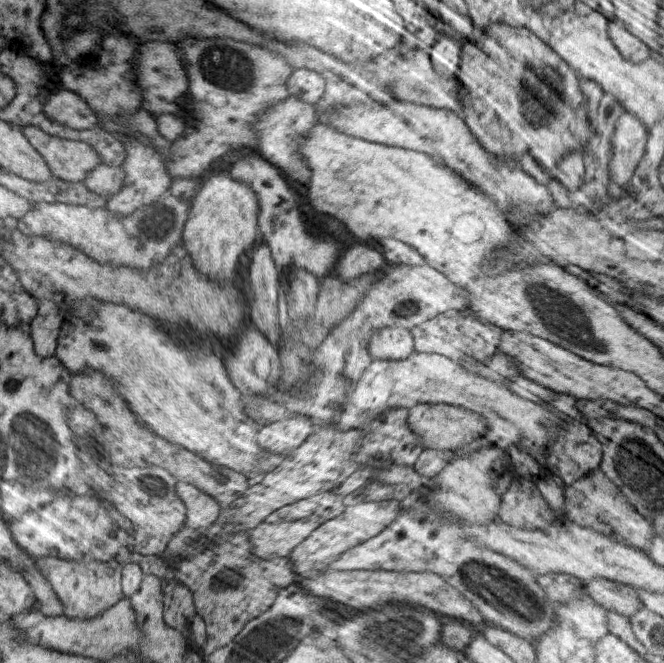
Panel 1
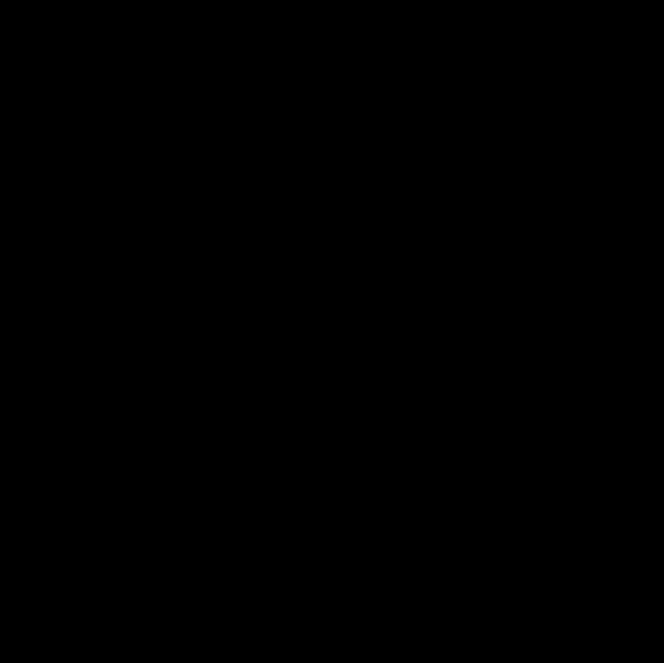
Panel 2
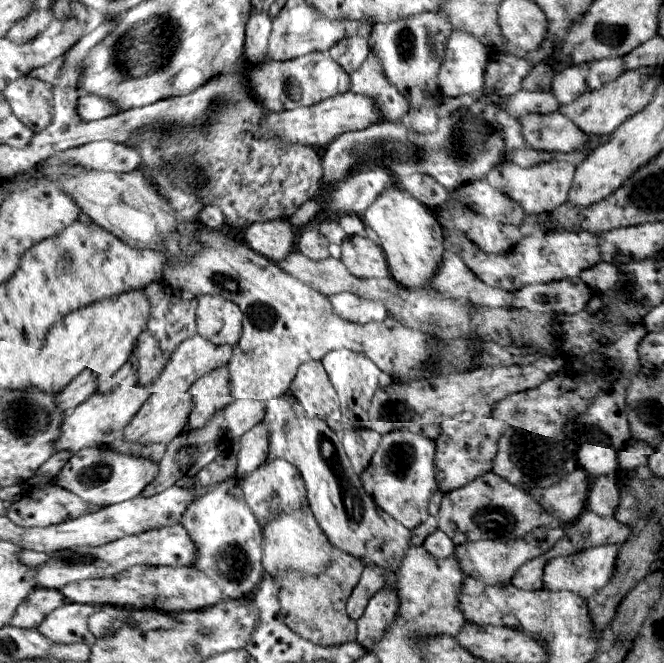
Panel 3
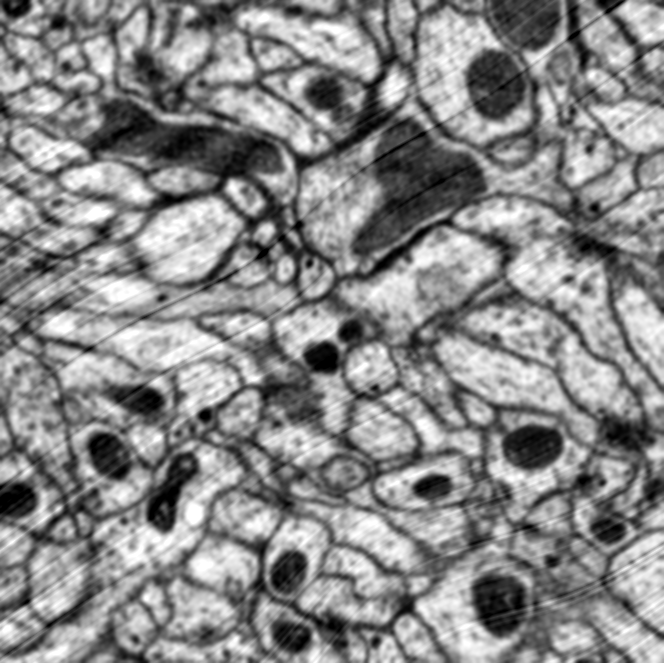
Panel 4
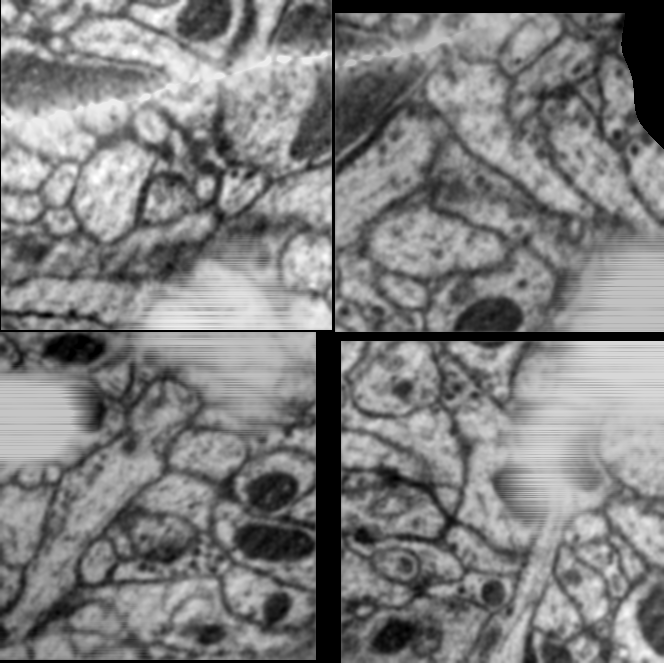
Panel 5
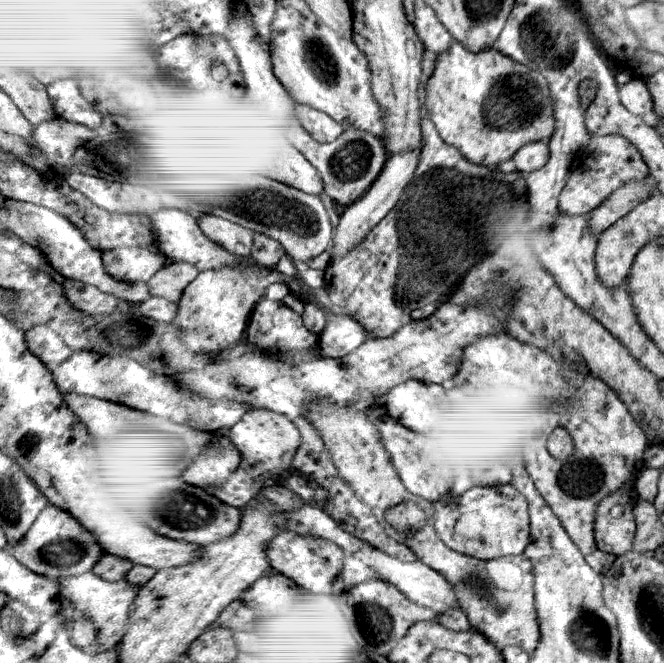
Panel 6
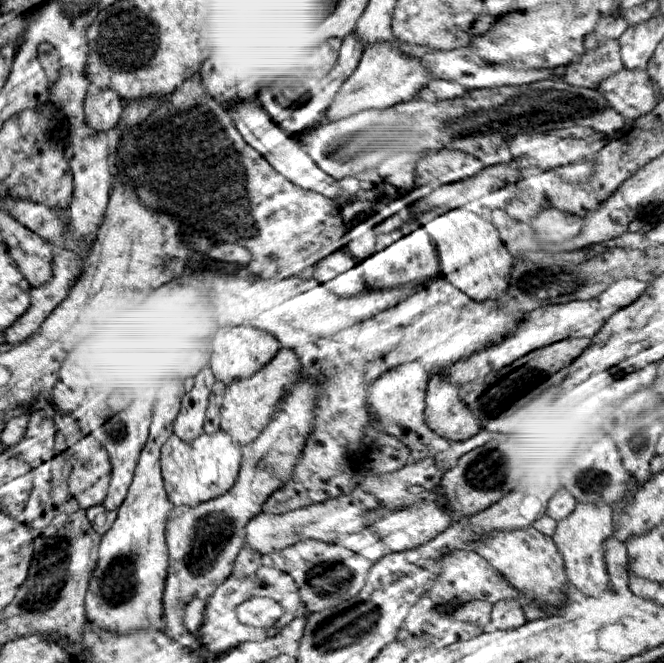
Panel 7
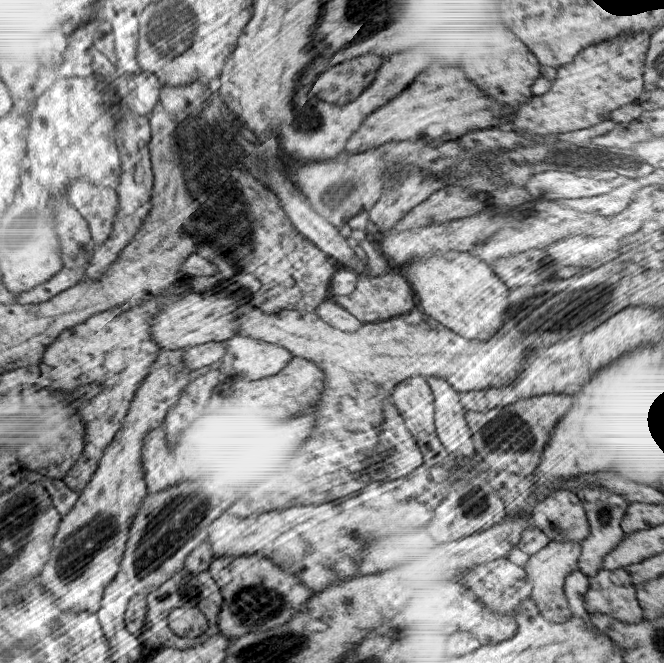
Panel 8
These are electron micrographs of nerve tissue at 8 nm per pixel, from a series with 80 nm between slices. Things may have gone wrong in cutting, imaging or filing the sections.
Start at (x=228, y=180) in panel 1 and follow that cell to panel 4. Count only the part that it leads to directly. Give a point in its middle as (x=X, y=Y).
(x=192, y=233)

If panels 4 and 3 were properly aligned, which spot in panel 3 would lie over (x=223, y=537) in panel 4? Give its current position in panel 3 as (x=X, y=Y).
(x=302, y=524)

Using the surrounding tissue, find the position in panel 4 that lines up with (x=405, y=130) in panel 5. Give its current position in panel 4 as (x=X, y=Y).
(x=435, y=248)

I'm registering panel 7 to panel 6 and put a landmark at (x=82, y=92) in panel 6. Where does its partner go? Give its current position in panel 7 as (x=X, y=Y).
(x=580, y=42)

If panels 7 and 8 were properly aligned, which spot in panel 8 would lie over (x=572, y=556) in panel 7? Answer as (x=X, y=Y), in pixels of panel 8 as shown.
(x=537, y=585)

